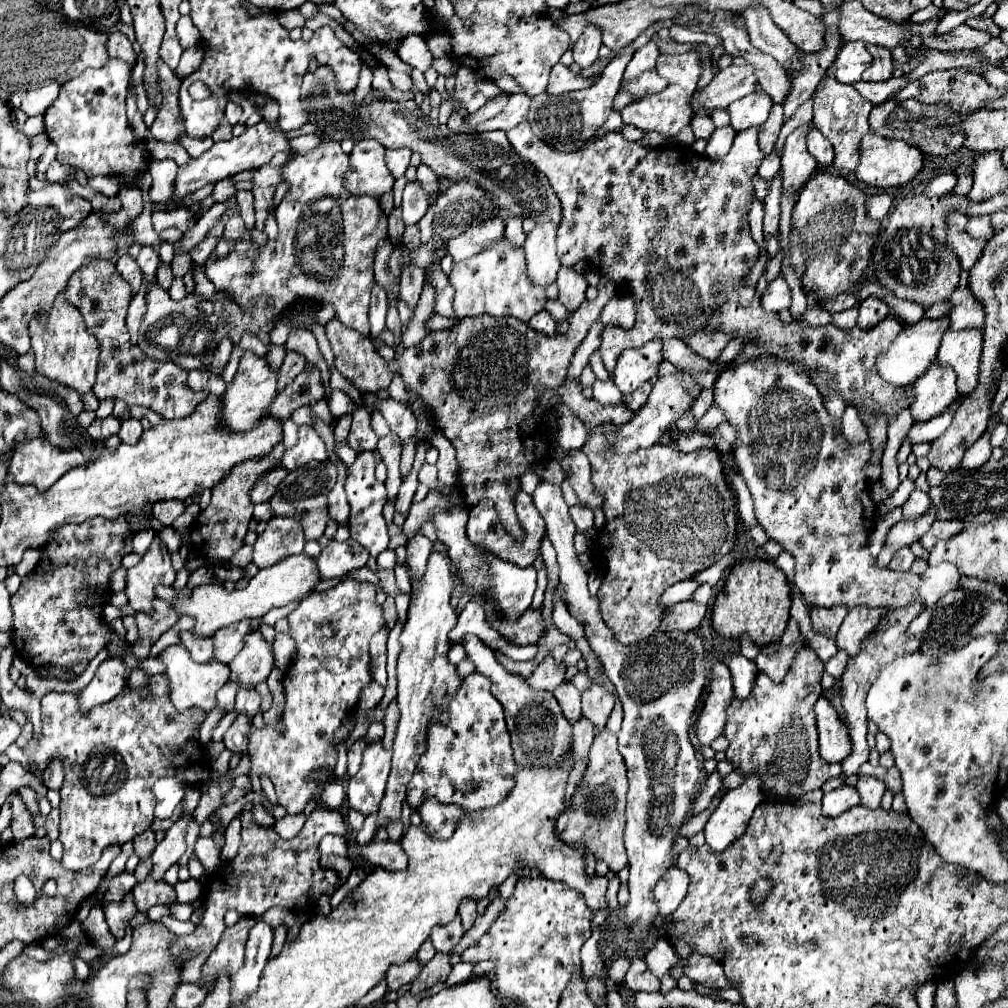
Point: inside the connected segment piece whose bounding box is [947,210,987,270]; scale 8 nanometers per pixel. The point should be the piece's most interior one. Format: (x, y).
(967, 249)

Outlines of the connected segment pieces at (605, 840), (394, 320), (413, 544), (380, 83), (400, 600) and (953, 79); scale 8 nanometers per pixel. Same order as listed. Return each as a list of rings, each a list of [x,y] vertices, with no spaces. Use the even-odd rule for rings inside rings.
[[[603,730],[593,740],[589,752],[589,766],[583,780],[577,784],[577,790],[571,798],[571,808],[557,818],[557,834],[583,858],[587,858],[587,854],[593,854],[595,860],[607,862],[615,874],[627,866],[627,854],[623,848],[625,794],[627,770],[623,756],[617,750],[617,736],[609,730]]]
[[[395,302],[389,304],[389,312],[387,312],[387,328],[395,332],[395,344],[397,344],[399,338],[401,338],[401,320],[399,320],[399,314],[397,314],[397,308],[395,308]]]
[[[417,530],[409,538],[409,544],[407,544],[407,564],[409,564],[413,576],[422,576],[423,572],[425,572],[431,548],[433,548],[431,540],[421,530]]]
[[[374,67],[372,87],[381,88],[381,90],[391,90],[391,82],[387,78],[386,67]]]
[[[399,594],[395,598],[395,605],[397,608],[398,621],[405,622],[407,617],[407,610],[410,603],[409,594]]]
[[[957,68],[947,70],[947,72],[925,74],[917,82],[911,82],[903,90],[899,90],[897,96],[895,96],[895,100],[903,102],[903,100],[909,100],[909,98],[915,98],[915,100],[927,102],[927,104],[941,104],[941,102],[945,102],[945,104],[951,104],[951,108],[957,110],[957,112],[961,112],[961,114],[971,114],[971,112],[975,112],[975,110],[979,110],[983,106],[983,100],[987,100],[987,98],[999,98],[1001,94],[1003,94],[1003,88],[991,86],[989,82],[985,82],[983,76],[973,74],[967,68]]]

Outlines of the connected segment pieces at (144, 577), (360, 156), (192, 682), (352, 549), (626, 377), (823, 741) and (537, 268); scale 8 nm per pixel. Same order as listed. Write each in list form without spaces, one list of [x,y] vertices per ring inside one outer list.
[[[157,534],[141,558],[141,562],[127,570],[127,586],[125,594],[129,598],[129,606],[137,612],[151,612],[151,600],[155,598],[153,588],[157,584],[171,586],[175,580],[175,570],[171,566],[171,558],[167,546]]]
[[[375,140],[355,142],[353,152],[349,154],[351,164],[345,174],[345,186],[353,194],[369,194],[379,198],[393,188],[395,178],[385,164],[385,148]]]
[[[181,644],[165,648],[163,652],[159,652],[157,660],[165,664],[165,678],[169,680],[169,698],[177,710],[183,712],[187,708],[199,706],[205,712],[209,712],[215,708],[215,704],[217,704],[215,694],[229,680],[229,666],[227,664],[221,664],[217,660],[207,662],[207,664],[197,664]]]
[[[353,538],[345,542],[331,540],[329,546],[321,550],[321,554],[315,558],[317,568],[319,568],[319,578],[321,580],[331,580],[337,576],[343,576],[355,568],[363,568],[367,562],[369,554],[355,542]]]
[[[651,340],[639,350],[623,350],[615,364],[615,370],[611,372],[611,378],[623,394],[631,394],[657,374],[661,360],[663,352],[659,340]]]
[[[827,698],[815,702],[817,712],[817,732],[819,732],[819,754],[825,762],[841,762],[851,752],[851,742],[845,724],[839,720],[837,712]]]
[[[553,222],[537,224],[523,244],[525,256],[527,256],[527,272],[533,284],[549,286],[555,282],[557,272],[561,268],[559,256],[557,256],[557,226]]]

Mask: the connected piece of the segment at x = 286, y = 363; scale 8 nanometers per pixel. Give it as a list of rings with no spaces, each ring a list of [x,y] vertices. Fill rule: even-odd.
[[[287,352],[285,360],[283,360],[283,366],[279,368],[279,376],[277,376],[279,386],[277,386],[277,392],[283,392],[283,388],[285,388],[299,372],[305,370],[305,364],[307,364],[307,360],[305,360],[301,354],[297,354],[297,352]]]

